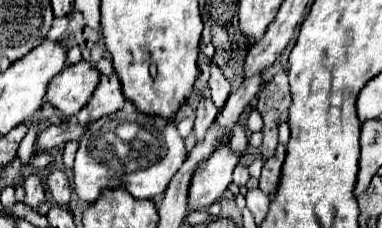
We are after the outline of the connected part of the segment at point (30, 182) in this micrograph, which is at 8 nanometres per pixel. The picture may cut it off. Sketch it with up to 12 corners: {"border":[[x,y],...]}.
{"border":[[35,173],[25,179],[25,203],[39,209],[45,199],[41,177]]}

